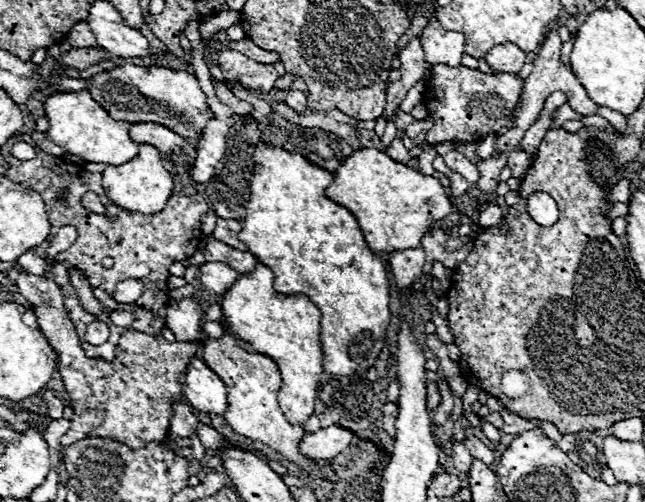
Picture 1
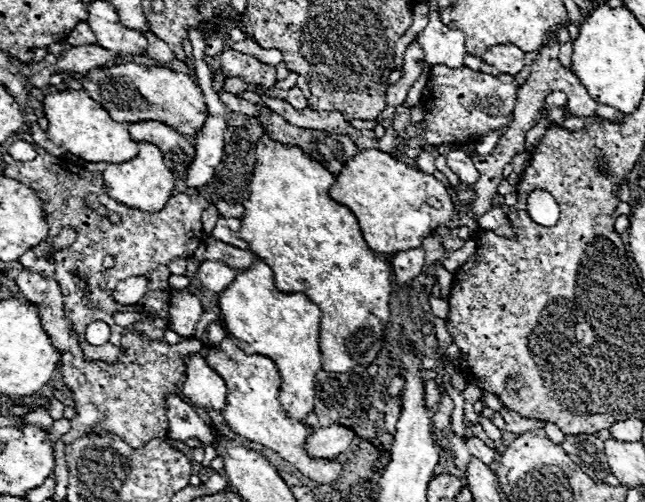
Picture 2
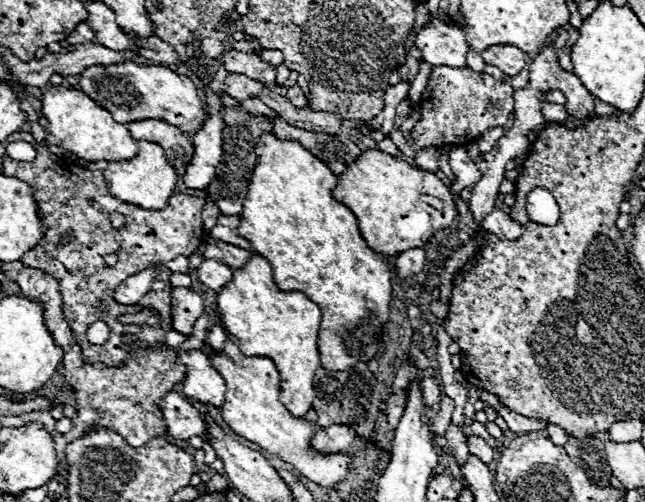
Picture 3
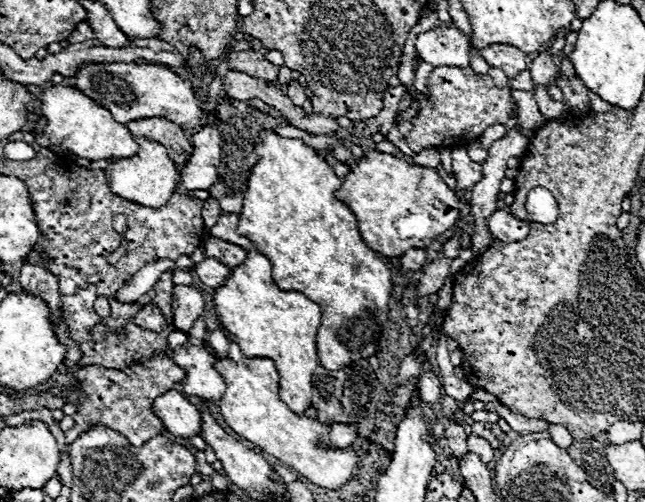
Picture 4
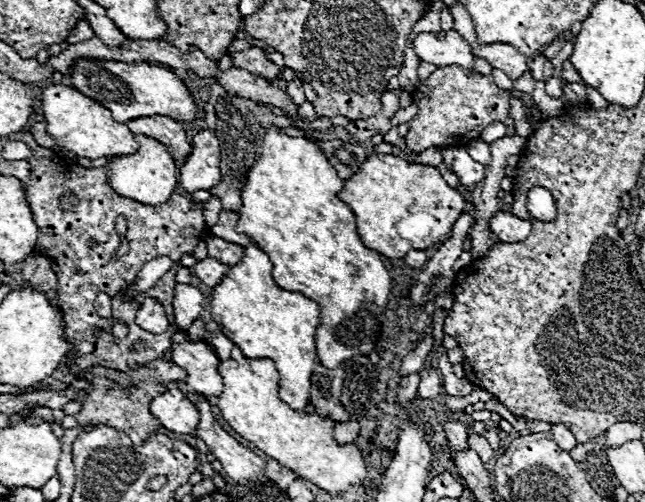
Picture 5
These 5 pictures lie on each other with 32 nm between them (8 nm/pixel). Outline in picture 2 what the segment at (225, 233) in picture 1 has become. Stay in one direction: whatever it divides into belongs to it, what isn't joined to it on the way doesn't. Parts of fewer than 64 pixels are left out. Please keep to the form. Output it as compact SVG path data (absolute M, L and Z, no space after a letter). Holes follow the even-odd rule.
M220 216L218 222L216 222L216 226L214 226L214 230L210 232L210 236L216 238L216 240L220 240L220 242L234 244L236 248L248 248L248 244L236 236L238 228L240 228L240 220L224 220Z

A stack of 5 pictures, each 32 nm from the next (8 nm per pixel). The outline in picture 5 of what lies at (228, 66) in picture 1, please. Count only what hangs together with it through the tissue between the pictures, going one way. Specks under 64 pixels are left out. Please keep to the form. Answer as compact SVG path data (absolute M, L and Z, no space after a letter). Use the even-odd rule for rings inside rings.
M248 48L242 52L232 52L230 56L234 58L234 66L238 68L244 68L266 80L278 78L280 68L268 60L268 52L264 48Z

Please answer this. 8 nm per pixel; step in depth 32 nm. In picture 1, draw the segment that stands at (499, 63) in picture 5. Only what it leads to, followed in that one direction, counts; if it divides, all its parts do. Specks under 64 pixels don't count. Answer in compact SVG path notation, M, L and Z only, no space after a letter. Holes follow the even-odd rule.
M500 44L490 52L486 52L484 60L488 62L488 66L492 66L498 72L518 74L526 62L526 52L522 52L514 44Z

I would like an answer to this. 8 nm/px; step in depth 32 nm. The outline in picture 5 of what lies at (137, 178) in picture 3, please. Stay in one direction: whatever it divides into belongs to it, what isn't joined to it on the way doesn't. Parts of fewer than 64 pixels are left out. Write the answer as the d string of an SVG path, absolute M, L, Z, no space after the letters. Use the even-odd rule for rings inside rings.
M136 136L136 138L138 138L138 144L140 144L138 152L134 152L130 156L118 156L118 158L110 160L110 164L108 164L110 186L120 196L138 200L142 204L162 204L176 190L178 180L180 180L180 172L174 164L174 158L168 152L168 148L162 142L158 142L150 136Z

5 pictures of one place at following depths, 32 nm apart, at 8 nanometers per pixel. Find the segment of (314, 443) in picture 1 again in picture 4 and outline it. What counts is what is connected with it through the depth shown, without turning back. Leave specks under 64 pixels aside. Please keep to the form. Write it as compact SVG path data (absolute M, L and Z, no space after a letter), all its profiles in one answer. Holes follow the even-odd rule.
M334 424L330 430L330 442L336 448L348 448L358 436L358 424Z

